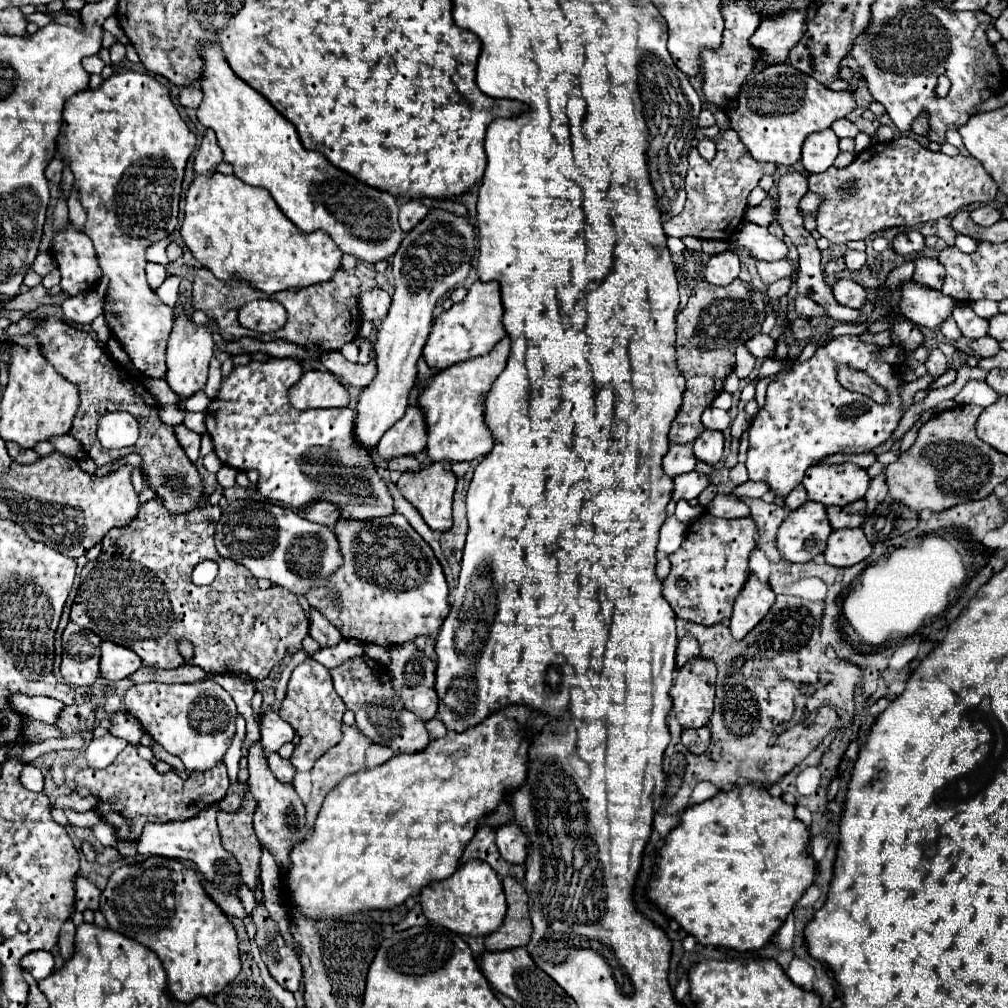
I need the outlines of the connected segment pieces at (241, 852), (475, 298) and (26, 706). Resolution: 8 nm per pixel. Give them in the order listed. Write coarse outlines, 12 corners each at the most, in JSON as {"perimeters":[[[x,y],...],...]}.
{"perimeters":[[[254,800],[218,812],[222,846],[254,890],[260,842],[252,828]],[[476,280],[436,318],[424,358],[442,370],[506,336],[500,284]],[[22,692],[10,696],[10,706],[26,714],[54,724],[60,700],[46,696],[28,696]]]}

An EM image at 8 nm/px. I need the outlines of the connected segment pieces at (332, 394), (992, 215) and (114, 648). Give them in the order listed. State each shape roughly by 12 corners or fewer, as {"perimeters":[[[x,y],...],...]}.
{"perimeters":[[[304,372],[288,390],[296,410],[348,406],[330,372]],[[992,206],[972,210],[972,220],[980,226],[992,226],[1002,220],[1002,212]],[[102,642],[100,674],[128,678],[142,666],[138,654]]]}

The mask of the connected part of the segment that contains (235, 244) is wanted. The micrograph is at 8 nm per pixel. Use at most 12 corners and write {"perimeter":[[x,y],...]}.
{"perimeter":[[196,176],[180,234],[266,294],[332,278],[340,248],[268,190]]}

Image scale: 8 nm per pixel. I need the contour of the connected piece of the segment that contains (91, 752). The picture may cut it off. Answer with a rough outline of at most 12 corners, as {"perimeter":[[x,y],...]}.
{"perimeter":[[110,734],[86,748],[90,768],[106,768],[126,748],[126,740]]}

